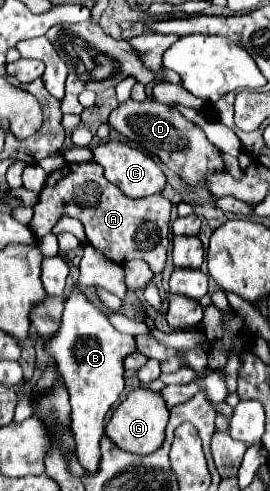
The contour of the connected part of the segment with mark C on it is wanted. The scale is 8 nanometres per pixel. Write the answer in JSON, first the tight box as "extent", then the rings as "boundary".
{"extent":[91,141,165,199],"boundary":[[[107,141],[107,143],[101,143],[97,147],[91,147],[91,151],[93,151],[93,161],[103,167],[105,177],[113,185],[117,185],[127,197],[137,199],[137,197],[149,197],[149,195],[163,191],[165,173],[147,153],[143,153],[135,147],[129,147],[127,143],[121,143],[121,141]]]}

